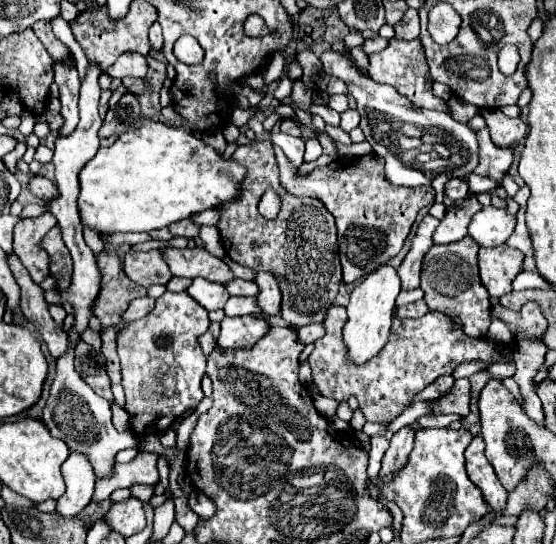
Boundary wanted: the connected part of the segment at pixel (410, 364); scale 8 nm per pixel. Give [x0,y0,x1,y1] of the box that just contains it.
[308,305,514,421]

